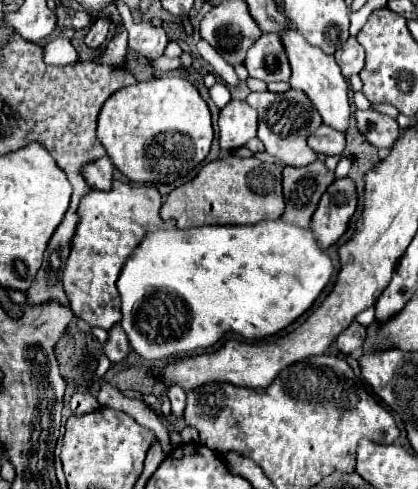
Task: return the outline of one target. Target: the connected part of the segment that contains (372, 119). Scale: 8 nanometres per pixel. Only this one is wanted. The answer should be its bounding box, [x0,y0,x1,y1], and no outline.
[356,110,398,150]

